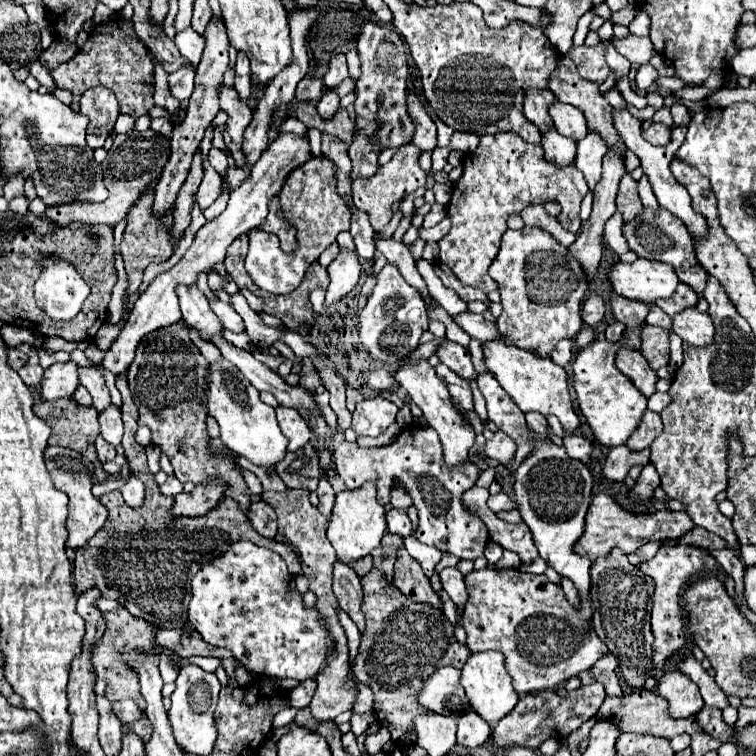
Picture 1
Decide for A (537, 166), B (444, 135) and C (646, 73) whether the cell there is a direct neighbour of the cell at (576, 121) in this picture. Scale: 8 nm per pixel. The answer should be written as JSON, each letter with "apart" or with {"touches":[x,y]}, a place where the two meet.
{"A":"apart","B":"apart","C":"apart"}

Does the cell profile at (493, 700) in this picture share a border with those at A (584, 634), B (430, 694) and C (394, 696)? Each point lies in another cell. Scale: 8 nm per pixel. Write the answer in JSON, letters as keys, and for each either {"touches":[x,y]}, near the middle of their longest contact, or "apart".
{"A":{"touches":[504,664]},"B":{"touches":[464,690]},"C":{"touches":[465,660]}}

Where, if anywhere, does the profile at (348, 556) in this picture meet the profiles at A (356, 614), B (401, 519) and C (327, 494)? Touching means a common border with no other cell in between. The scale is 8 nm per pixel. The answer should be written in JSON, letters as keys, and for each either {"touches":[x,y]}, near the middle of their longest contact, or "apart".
{"A":{"touches":[343,562]},"B":{"touches":[385,519]},"C":{"touches":[332,507]}}

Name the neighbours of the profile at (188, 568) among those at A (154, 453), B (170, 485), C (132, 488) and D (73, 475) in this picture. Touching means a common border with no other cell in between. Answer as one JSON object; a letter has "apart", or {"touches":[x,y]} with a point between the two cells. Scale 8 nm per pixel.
{"A":{"touches":[147,463]},"B":{"touches":[163,494]},"C":{"touches":[143,491]},"D":{"touches":[101,528]}}

